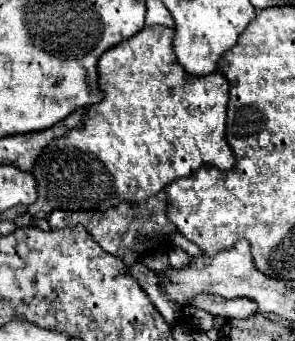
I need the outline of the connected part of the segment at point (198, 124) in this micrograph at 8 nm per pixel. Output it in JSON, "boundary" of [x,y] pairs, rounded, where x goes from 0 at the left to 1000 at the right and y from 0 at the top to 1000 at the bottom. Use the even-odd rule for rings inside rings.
{"boundary":[[[495,76],[447,111],[380,135],[373,147],[359,147],[359,158],[346,158],[346,170],[332,182],[332,252],[359,276],[353,293],[339,305],[305,311],[278,381],[251,381],[183,416],[169,416],[169,428],[156,428],[156,440],[136,452],[129,475],[115,481],[108,504],[129,528],[129,592],[115,604],[95,604],[95,622],[115,639],[163,639],[169,616],[197,616],[197,610],[210,610],[210,616],[366,616],[407,592],[475,592],[475,587],[495,587],[522,569],[536,569],[563,540],[576,540],[603,522],[664,510],[685,487],[732,487],[739,499],[786,499],[800,487],[793,446],[766,416],[766,311],[773,311],[766,223],[753,211],[739,211],[739,217],[712,217],[712,229],[644,229],[603,188],[583,123],[590,123],[590,88],[576,88],[563,76]]]}

